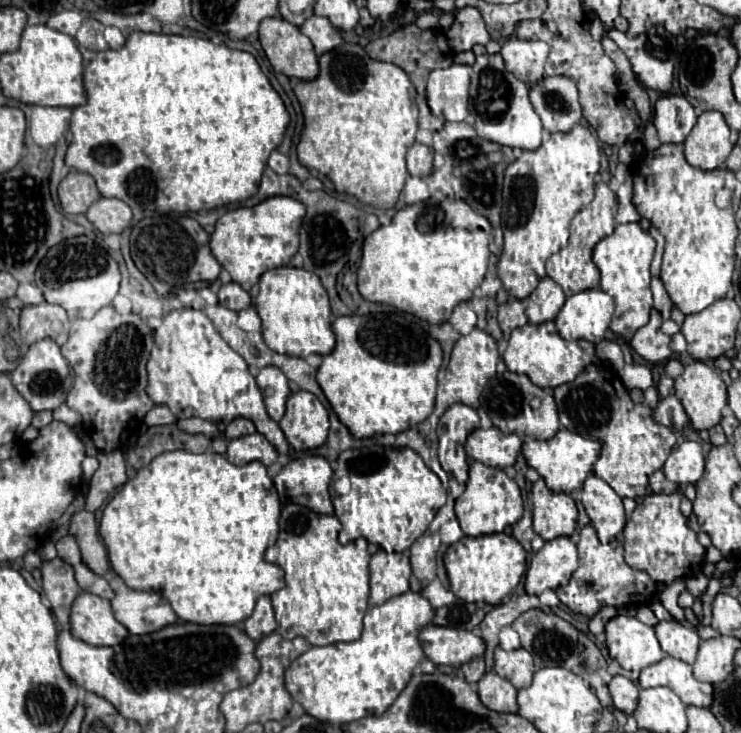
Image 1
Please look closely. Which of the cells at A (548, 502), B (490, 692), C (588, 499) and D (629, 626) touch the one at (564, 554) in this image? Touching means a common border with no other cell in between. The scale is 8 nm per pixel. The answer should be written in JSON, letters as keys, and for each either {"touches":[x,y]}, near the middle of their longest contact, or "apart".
{"A":{"touches":[557,537]},"B":"apart","C":"apart","D":"apart"}

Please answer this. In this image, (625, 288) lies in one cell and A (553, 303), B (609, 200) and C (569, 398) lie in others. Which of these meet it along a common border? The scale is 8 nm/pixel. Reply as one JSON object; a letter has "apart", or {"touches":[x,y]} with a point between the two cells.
{"A":"apart","B":{"touches":[592,255]},"C":"apart"}

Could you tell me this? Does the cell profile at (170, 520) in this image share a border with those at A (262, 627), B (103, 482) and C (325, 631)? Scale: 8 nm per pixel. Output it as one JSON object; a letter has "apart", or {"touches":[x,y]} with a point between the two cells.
{"A":{"touches":[254,606]},"B":{"touches":[113,493]},"C":{"touches":[272,562]}}

